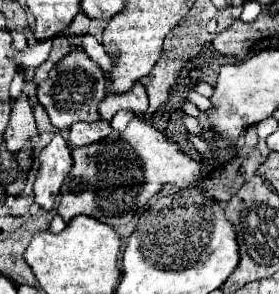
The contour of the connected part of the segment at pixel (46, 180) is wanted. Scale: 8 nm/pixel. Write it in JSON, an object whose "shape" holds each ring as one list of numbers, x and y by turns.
{"shape":[[54,135,50,145,40,153,40,171,34,181,34,197,36,203,44,211,52,211,56,195,72,169,72,157,68,143,62,135]]}

